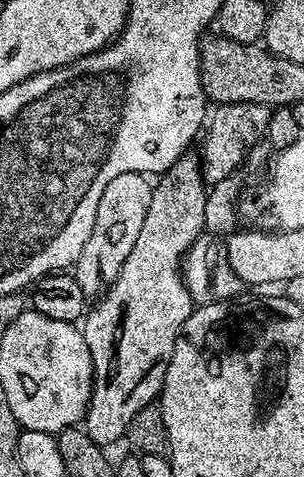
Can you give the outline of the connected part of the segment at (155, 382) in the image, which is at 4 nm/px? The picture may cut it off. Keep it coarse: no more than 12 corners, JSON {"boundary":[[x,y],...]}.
{"boundary":[[184,154],[81,321],[85,427],[104,446],[158,401],[193,310],[183,257],[209,188]]}

